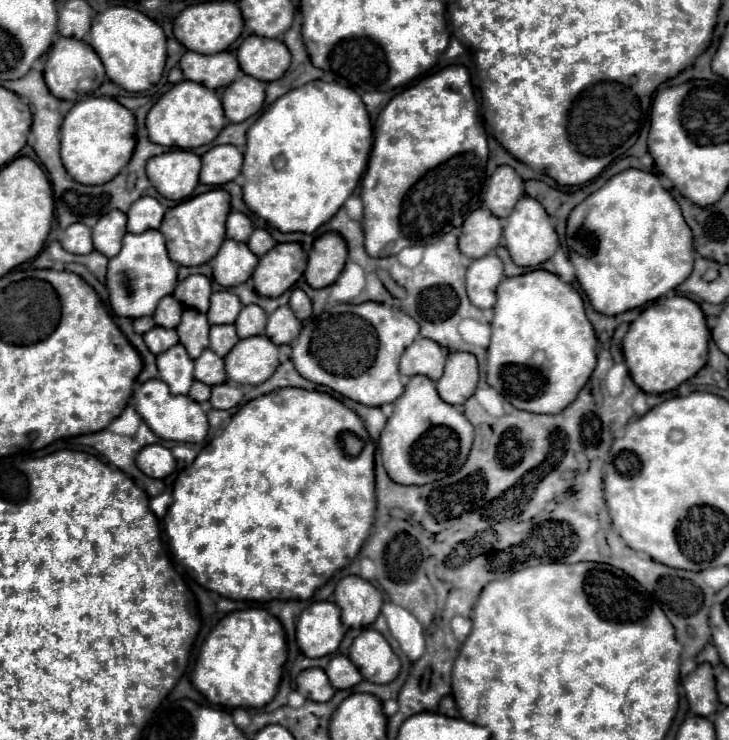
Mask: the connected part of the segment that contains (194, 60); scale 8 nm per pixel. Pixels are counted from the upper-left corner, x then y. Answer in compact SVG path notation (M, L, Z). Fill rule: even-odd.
M188 50L180 62L178 68L182 70L184 78L190 82L198 82L210 90L228 86L236 74L238 74L238 60L232 52L218 52L218 54L198 54Z

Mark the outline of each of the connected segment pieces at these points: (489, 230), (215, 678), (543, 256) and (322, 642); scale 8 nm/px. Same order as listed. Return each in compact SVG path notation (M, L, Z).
M486 208L474 210L462 224L458 248L468 258L482 258L500 246L502 222Z
M262 608L236 610L208 634L194 666L192 684L214 706L264 708L278 692L284 662L286 640L278 618Z
M522 196L518 204L514 206L514 212L504 222L504 246L508 248L514 264L522 268L534 268L542 262L550 260L560 248L565 248L559 242L558 234L550 222L550 216L546 214L544 206L530 196Z
M312 602L298 618L296 642L308 658L334 654L342 642L344 628L334 602Z

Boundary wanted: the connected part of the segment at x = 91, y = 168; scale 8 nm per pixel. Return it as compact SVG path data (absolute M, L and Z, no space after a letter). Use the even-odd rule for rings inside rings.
M86 96L66 114L60 128L60 154L66 172L80 184L106 184L128 162L136 146L136 120L130 110L112 98Z

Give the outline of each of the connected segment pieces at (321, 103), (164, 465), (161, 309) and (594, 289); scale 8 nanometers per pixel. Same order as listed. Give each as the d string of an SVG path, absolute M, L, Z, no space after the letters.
M314 80L300 86L300 88L294 88L290 92L286 92L284 96L280 96L270 108L266 108L262 112L262 116L248 128L248 142L246 142L244 150L244 160L241 170L241 175L236 178L243 190L243 200L246 202L246 206L256 212L258 216L262 216L266 222L270 222L272 226L276 226L280 232L304 232L304 234L312 234L314 230L318 230L322 224L326 224L340 208L342 204L346 202L346 198L354 192L354 188L358 186L364 170L366 170L366 164L368 164L368 156L370 156L370 150L372 150L372 124L370 124L370 118L368 118L368 112L366 112L366 106L362 102L362 98L348 86L344 86L339 82L322 82L322 80Z
M160 444L142 448L142 452L136 456L136 464L150 478L166 478L176 468L176 460L172 452Z
M164 296L158 302L158 308L154 312L154 320L156 320L158 326L176 328L182 312L184 312L184 308L182 308L182 304L178 304L178 300L174 300L174 296Z
M634 168L612 176L600 190L580 202L580 206L576 206L568 216L566 236L570 262L574 264L578 282L594 310L606 316L616 316L640 308L660 296L666 296L670 290L680 286L690 276L694 264L694 244L690 228L686 254L686 228L688 224L682 218L678 202L666 188L662 188L658 176Z

